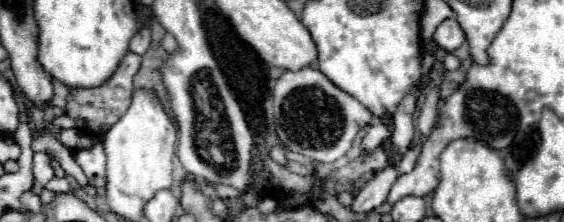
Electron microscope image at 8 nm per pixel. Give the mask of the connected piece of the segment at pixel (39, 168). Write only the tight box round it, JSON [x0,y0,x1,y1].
[33,152,55,194]

